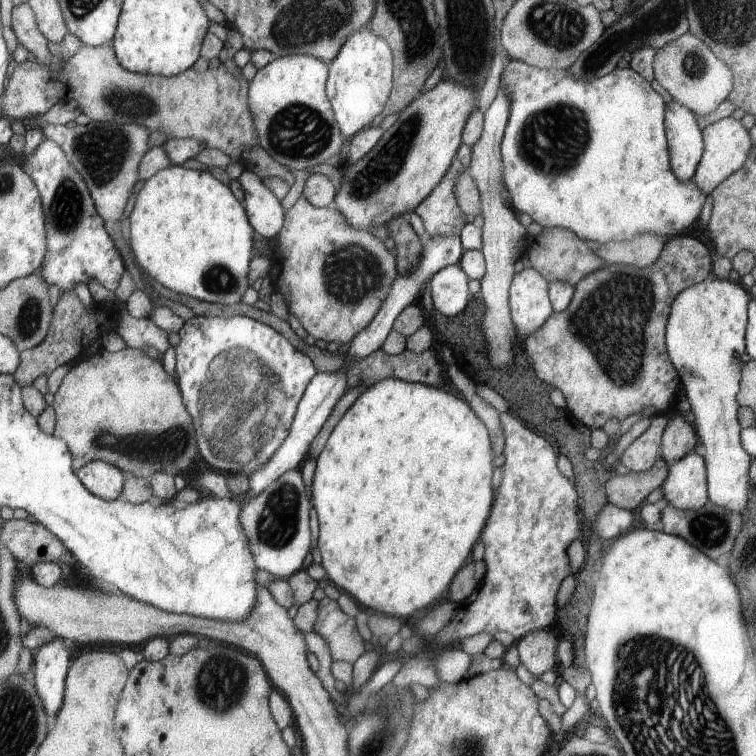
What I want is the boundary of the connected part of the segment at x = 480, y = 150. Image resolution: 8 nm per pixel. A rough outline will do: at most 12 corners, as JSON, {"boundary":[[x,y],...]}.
{"boundary":[[510,99],[483,113],[468,174],[481,198],[486,272],[478,295],[496,366],[520,342],[509,288],[526,228],[504,202]]}

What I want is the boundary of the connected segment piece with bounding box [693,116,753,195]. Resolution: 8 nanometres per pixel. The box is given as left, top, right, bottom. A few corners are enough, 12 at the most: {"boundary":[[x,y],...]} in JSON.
{"boundary":[[731,116],[704,129],[693,179],[708,195],[745,164],[753,146]]}

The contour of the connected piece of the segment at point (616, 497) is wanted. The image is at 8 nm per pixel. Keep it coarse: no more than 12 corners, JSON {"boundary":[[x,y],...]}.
{"boundary":[[659,456],[649,471],[613,474],[614,506],[634,510],[669,476]]}

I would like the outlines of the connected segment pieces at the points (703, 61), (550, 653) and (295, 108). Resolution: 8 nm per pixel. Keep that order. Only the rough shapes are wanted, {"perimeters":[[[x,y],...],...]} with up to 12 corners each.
{"perimeters":[[[684,33],[657,50],[657,81],[708,116],[730,96],[733,69]],[[546,629],[516,641],[521,663],[538,678],[555,668],[556,640]],[[276,57],[249,82],[260,146],[291,170],[342,150],[329,63]]]}

